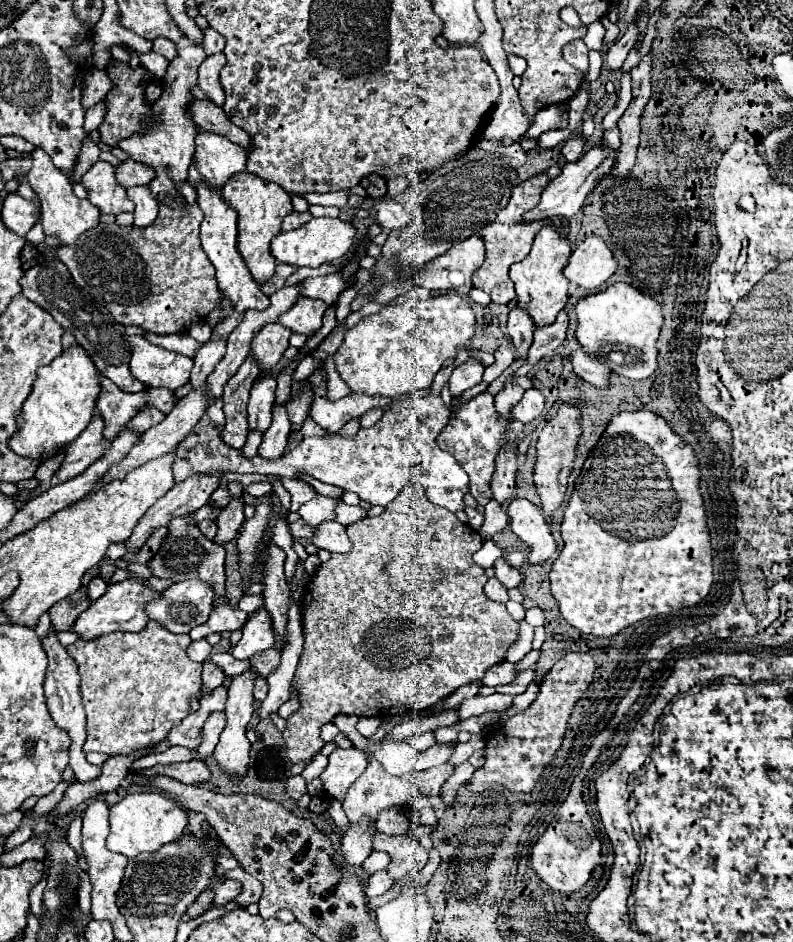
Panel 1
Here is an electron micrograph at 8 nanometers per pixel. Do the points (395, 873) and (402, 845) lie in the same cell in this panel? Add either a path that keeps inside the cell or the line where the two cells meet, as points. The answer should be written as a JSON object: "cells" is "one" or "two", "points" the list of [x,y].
{"cells":"one","points":[[397,858]]}

